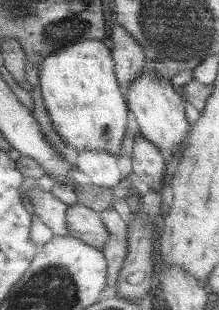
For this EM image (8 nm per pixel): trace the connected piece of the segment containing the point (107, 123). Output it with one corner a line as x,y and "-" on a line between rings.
80,41
74,45
68,45
60,51
56,51
52,57
44,59
40,67
40,83
46,107
50,111
50,117
56,125
56,131
64,137
64,141
80,151
76,169
90,177
92,185
106,187
108,191
120,185
126,177
120,167
120,149
126,139
126,127
128,127
128,115
130,115
130,103
124,93
122,83
118,81
114,71
114,51
108,49
104,41

